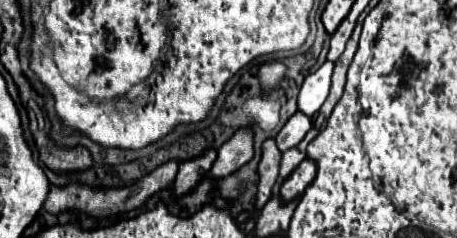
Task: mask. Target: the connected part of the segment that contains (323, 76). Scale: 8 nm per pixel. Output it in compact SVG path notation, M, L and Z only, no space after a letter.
M325 61L315 73L305 77L299 91L299 111L303 111L305 115L313 115L315 111L321 109L323 101L329 95L331 73L333 73L333 63Z

